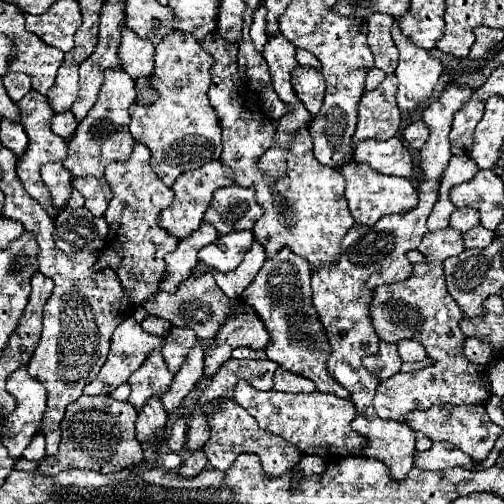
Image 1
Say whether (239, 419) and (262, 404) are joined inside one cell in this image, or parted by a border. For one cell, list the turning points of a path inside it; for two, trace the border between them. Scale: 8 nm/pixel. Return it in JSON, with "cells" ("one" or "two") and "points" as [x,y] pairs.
{"cells":"two","points":[[234,400],[254,417],[262,429],[283,437],[303,454]]}

